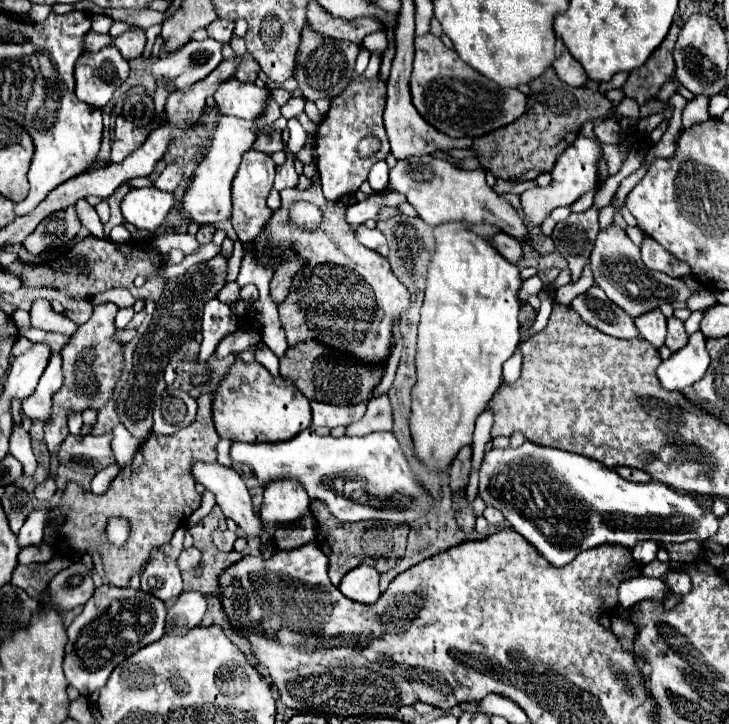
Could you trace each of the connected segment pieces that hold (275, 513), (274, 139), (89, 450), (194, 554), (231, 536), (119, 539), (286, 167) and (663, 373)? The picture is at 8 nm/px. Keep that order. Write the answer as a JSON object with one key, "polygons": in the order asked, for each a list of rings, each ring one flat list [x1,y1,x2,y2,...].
{"polygons":[[[277,480,265,488,259,518,265,530,273,532,281,526,293,526,305,518,309,496,297,480]],[[275,130,275,132,271,132,269,136,259,136,259,138,255,140,253,148,257,148,259,152,265,152,265,154,273,154,273,152,283,150,281,132,279,132,279,130]],[[69,434,57,452,57,460,61,466,79,472,83,476,95,476,105,466,113,464,113,452,111,452,111,434,103,436,73,436]],[[195,546,183,548,181,556,177,558,177,566,179,566,181,572,191,572,191,570,195,570,195,568,199,566,199,562,201,562,201,550,195,548]],[[215,530,215,532,213,532,213,544,215,544,219,550,223,550,223,552,231,552,237,538,239,538,239,536,237,536,235,532,231,532,231,530,225,530,225,532]],[[111,518,109,520,109,524,107,524,107,536,109,536,109,540,113,542,113,544,123,544,125,540,127,540,127,536,129,536,129,526,127,526,127,522,123,520,123,518]],[[289,154,289,156,287,156,287,162,281,164,281,166,277,166,277,176,275,176,275,188,277,188,277,190,295,188,299,176,297,176,297,172,295,172,295,168,293,168,293,162,295,162,295,158]],[[695,332,689,342,677,350,669,360,663,360,657,368,657,378,665,390,683,392,699,382,709,368,709,354,705,350,705,336]]]}

